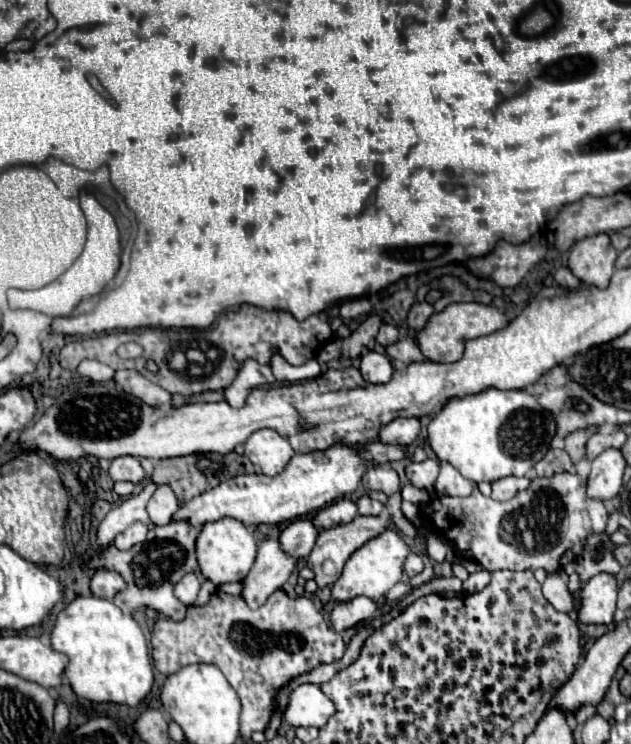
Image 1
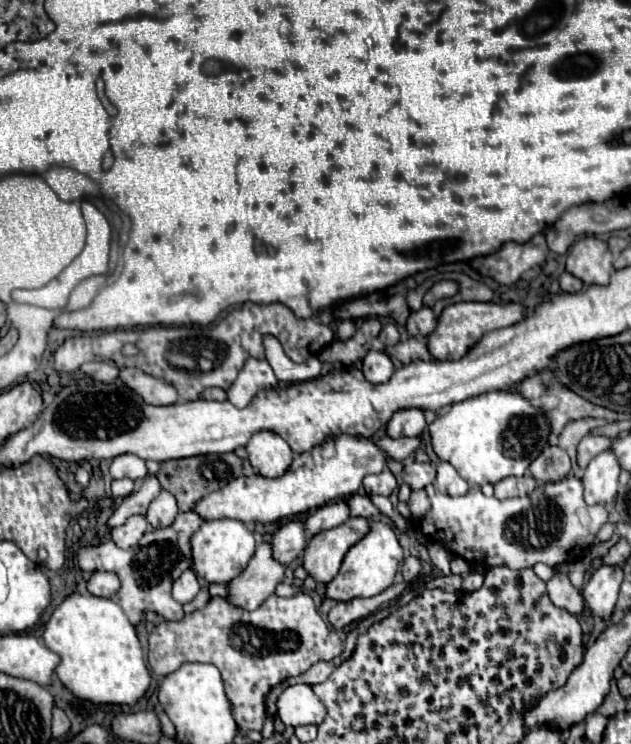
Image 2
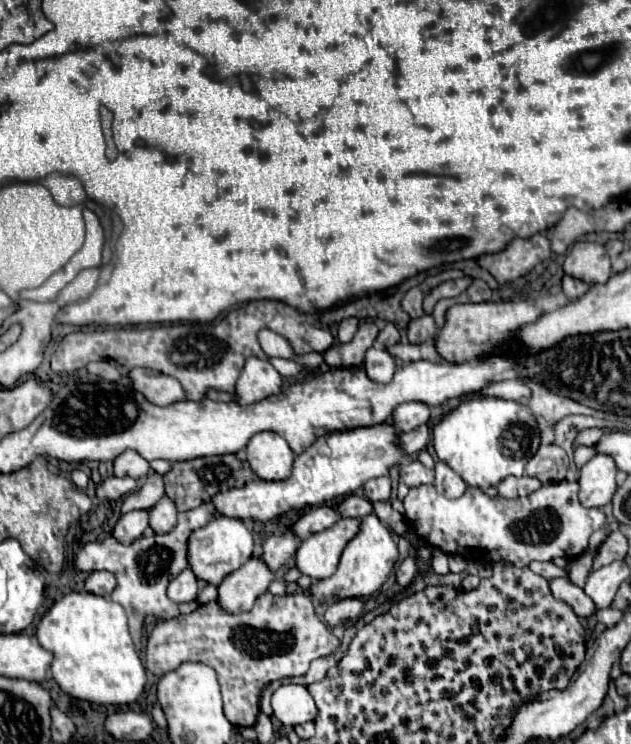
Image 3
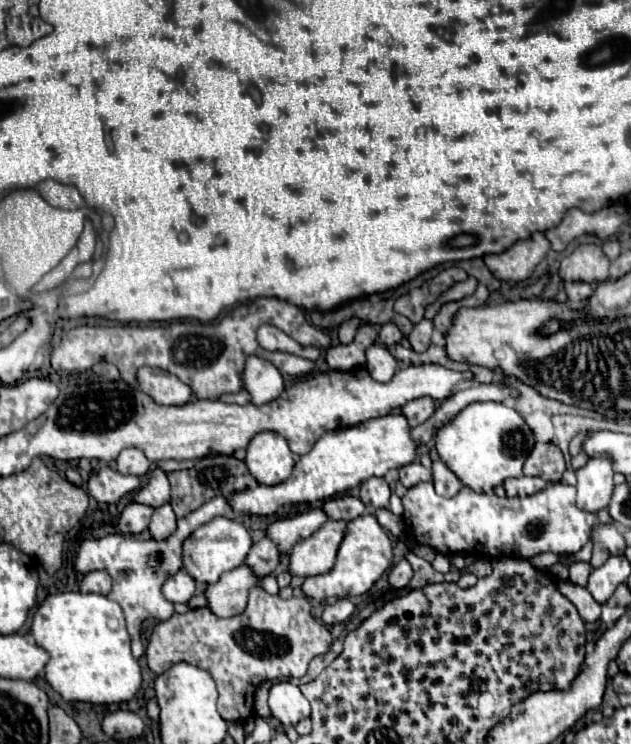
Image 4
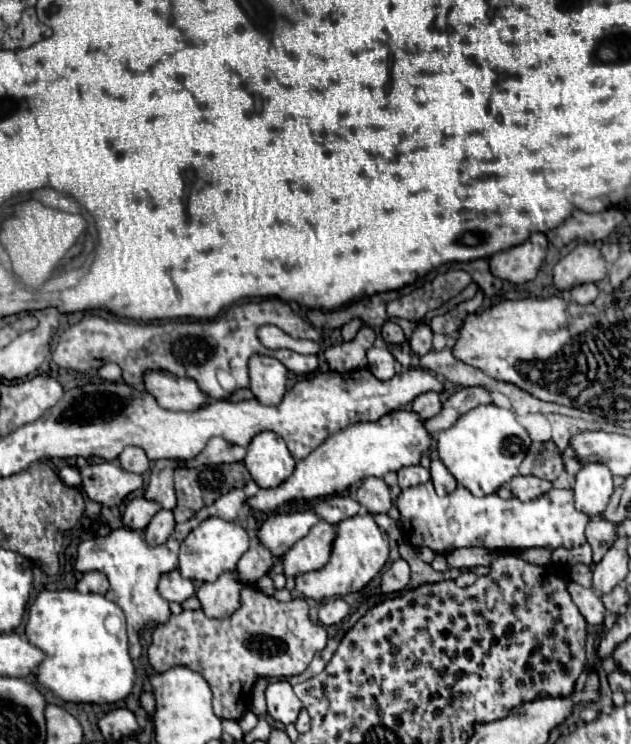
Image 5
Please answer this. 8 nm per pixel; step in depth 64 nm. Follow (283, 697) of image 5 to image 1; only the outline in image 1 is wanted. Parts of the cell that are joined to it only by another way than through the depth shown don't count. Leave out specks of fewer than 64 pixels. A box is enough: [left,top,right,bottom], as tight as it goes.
[284,684,336,728]

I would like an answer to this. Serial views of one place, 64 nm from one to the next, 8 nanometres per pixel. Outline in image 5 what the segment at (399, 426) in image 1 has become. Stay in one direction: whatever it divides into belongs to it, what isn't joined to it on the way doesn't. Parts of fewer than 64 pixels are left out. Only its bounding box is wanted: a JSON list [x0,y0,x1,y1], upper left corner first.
[412,392,440,420]

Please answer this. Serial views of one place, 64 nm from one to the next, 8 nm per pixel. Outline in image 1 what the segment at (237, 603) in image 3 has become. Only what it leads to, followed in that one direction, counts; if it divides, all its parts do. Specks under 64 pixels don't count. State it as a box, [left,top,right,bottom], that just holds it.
[244,540,300,608]

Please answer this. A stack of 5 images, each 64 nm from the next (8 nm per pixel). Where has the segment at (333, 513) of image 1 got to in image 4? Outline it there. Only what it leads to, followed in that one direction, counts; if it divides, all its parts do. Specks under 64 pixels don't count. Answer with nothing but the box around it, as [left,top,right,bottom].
[266,508,328,552]

